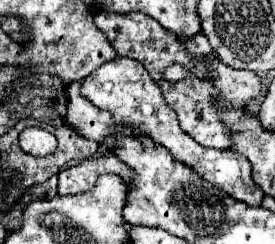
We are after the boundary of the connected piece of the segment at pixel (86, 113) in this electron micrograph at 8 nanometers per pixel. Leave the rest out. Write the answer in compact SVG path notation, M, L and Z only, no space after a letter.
M73 81L67 87L67 117L65 121L69 121L71 127L77 127L77 131L81 131L85 137L97 139L97 143L101 143L101 135L105 135L105 131L109 131L109 123L113 123L113 119L109 119L109 115L105 115L105 111L93 107L83 95L81 95L81 81Z

